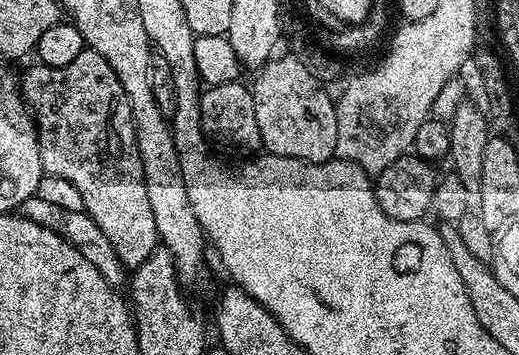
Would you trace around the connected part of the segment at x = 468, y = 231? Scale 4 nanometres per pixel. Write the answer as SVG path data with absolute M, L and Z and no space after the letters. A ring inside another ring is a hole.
M461 104L456 113L451 115L450 129L452 132L452 148L450 151L451 169L466 184L466 192L470 192L470 208L466 208L466 216L458 224L462 244L478 256L478 260L491 263L492 239L494 237L493 227L482 220L482 192L480 191L480 177L482 176L482 156L486 152L486 144L490 137L490 122L485 111L476 106Z

